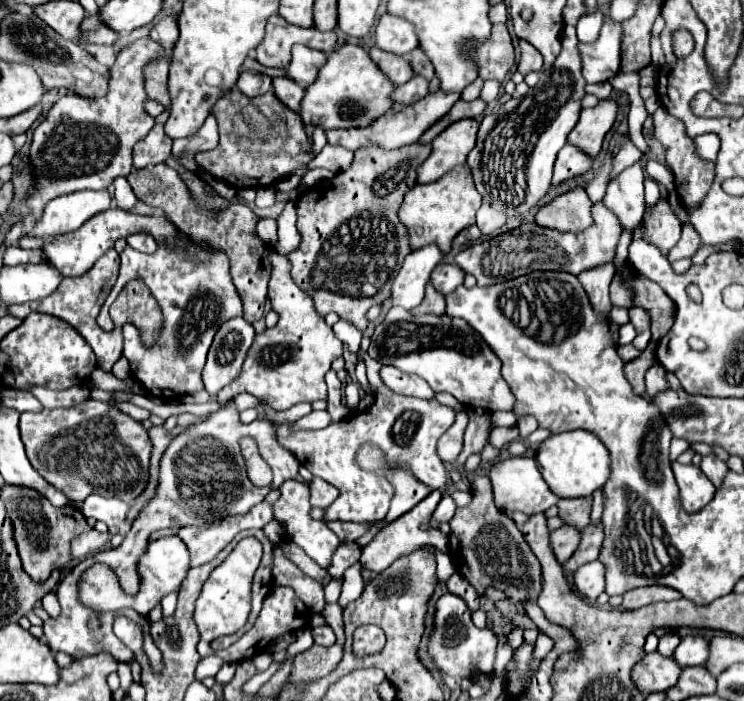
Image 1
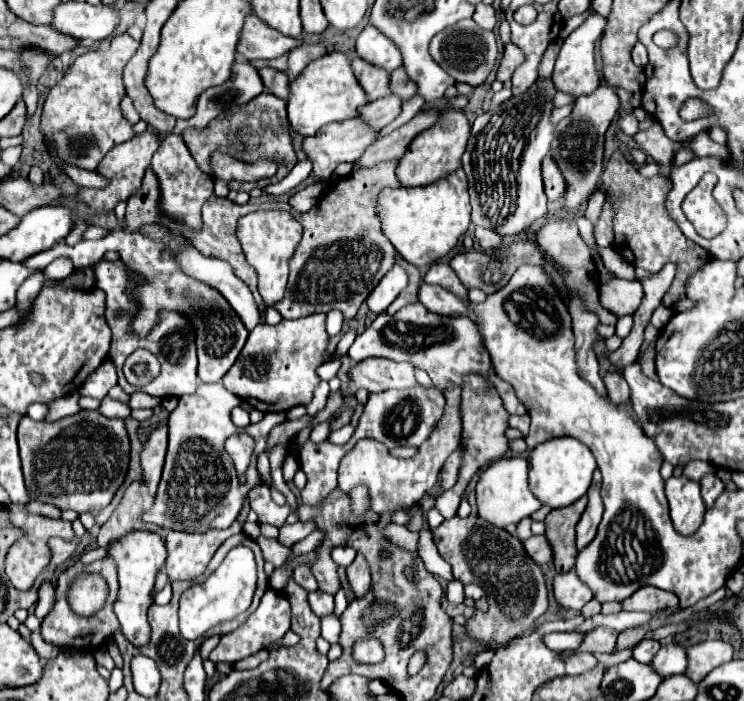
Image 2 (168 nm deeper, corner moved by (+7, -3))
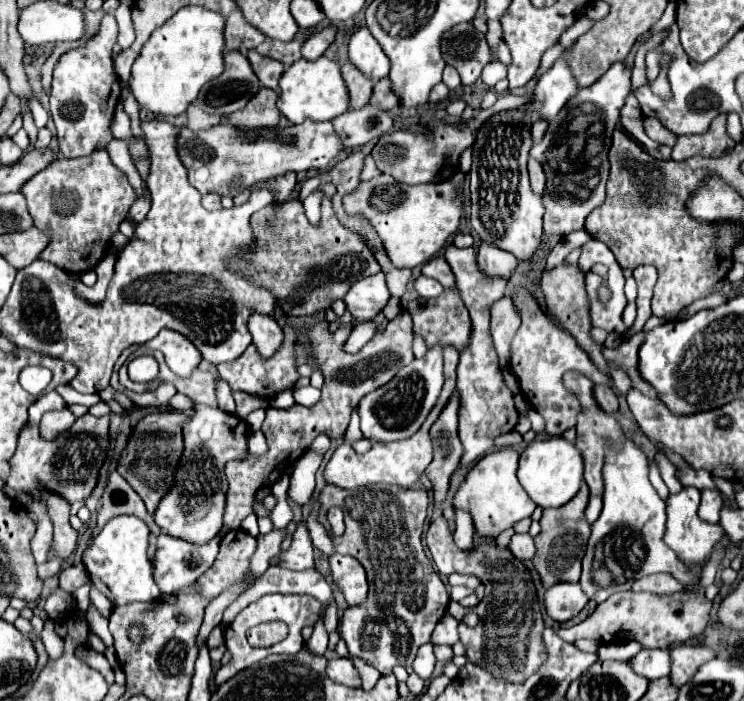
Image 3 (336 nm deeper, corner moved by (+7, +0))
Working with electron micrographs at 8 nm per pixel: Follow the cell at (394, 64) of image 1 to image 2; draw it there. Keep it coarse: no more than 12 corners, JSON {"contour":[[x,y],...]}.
{"contour":[[360,57],[352,71],[368,101],[390,95],[390,73]]}

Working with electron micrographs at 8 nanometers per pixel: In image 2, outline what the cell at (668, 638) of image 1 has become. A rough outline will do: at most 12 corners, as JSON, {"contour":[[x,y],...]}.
{"contour":[[642,639],[634,645],[632,657],[650,663],[660,649],[658,641]]}

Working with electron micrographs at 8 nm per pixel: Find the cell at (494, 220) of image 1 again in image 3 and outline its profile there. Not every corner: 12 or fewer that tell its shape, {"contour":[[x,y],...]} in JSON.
{"contour":[[480,242],[478,266],[486,276],[510,278],[514,254]]}

